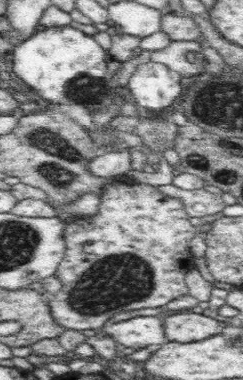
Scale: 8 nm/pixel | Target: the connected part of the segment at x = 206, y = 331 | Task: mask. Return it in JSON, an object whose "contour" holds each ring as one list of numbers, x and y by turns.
{"contour":[[179,312,163,317,165,336,168,341,191,343,220,334,224,322,213,313]]}

